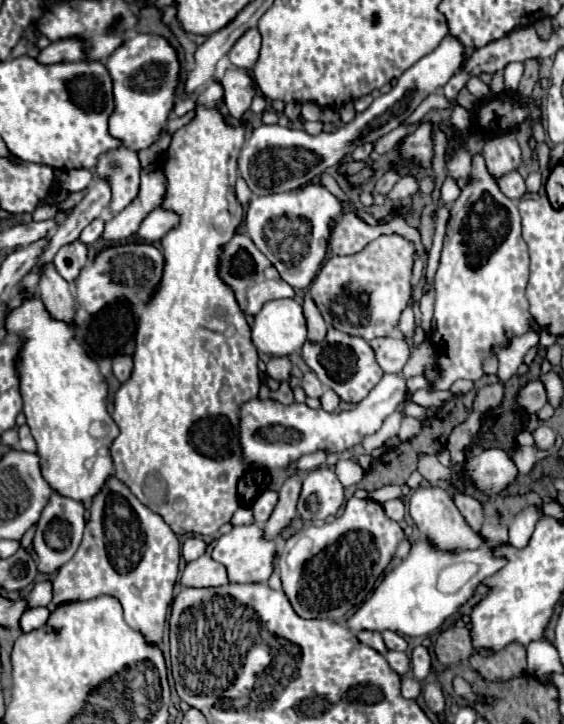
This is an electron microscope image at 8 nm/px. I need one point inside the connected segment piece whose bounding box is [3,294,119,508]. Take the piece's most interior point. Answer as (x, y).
(64, 392)

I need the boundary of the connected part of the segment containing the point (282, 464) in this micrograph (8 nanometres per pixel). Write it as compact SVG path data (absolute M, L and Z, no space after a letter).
M385 374L381 382L369 392L365 400L361 400L353 410L347 412L325 412L313 410L307 404L293 402L289 406L267 398L247 400L239 410L239 444L243 452L243 462L259 468L289 468L301 456L311 454L315 450L325 452L345 452L359 444L367 434L375 434L383 420L403 402L407 394L407 382L403 374Z

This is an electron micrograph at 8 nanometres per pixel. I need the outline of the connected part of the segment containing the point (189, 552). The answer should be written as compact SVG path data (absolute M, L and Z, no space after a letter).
M191 536L191 538L187 538L187 540L183 542L183 552L181 552L181 554L183 554L183 558L189 562L189 560L197 560L199 556L203 556L205 550L207 550L205 540L199 538L199 536Z

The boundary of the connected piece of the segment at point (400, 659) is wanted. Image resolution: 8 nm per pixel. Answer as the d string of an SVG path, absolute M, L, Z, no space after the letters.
M389 650L387 654L385 654L385 658L387 658L387 662L389 662L389 666L397 672L397 674L407 674L409 672L409 656L405 654L405 652L393 652L393 650Z

